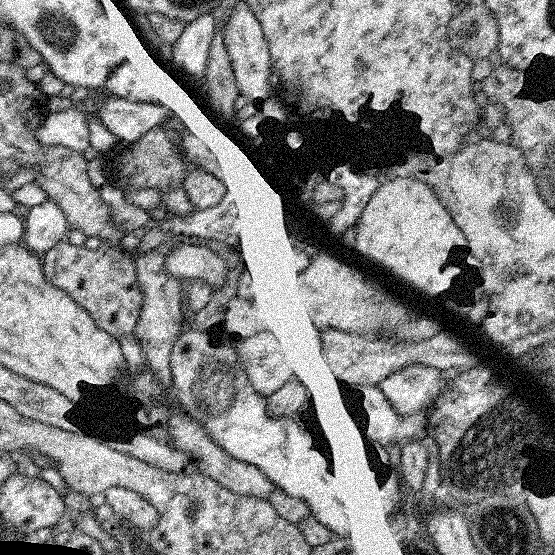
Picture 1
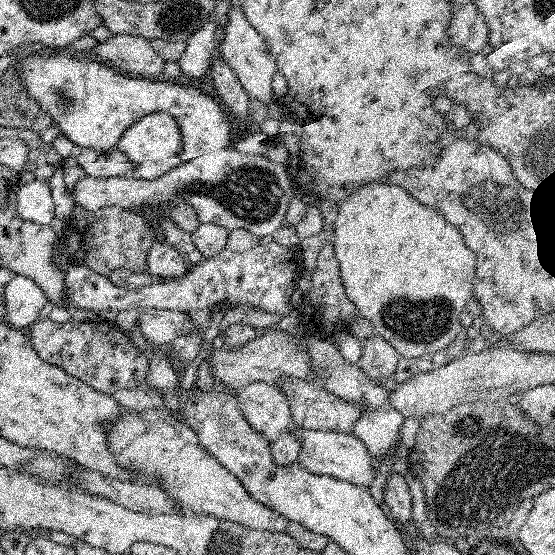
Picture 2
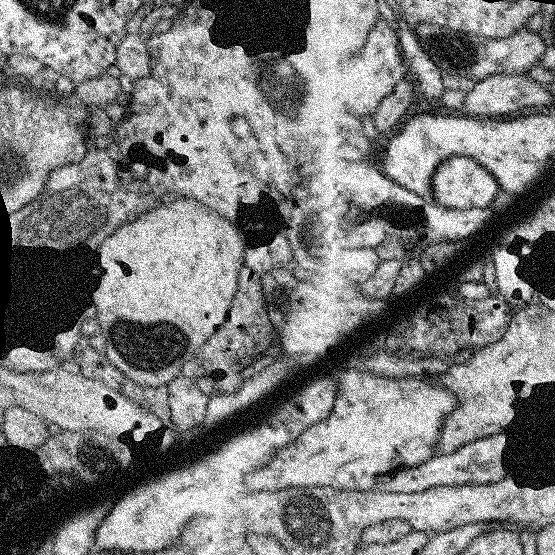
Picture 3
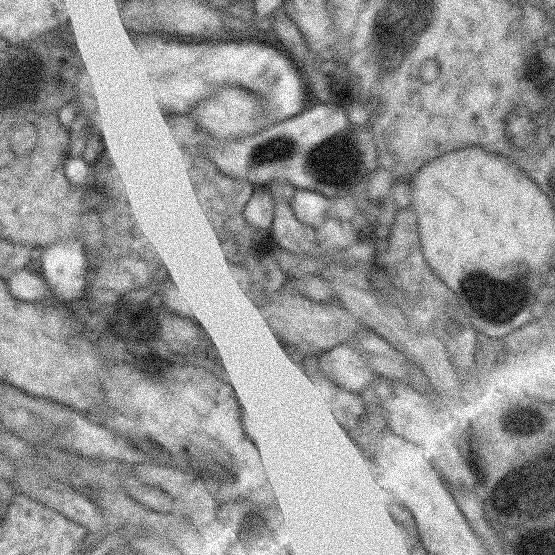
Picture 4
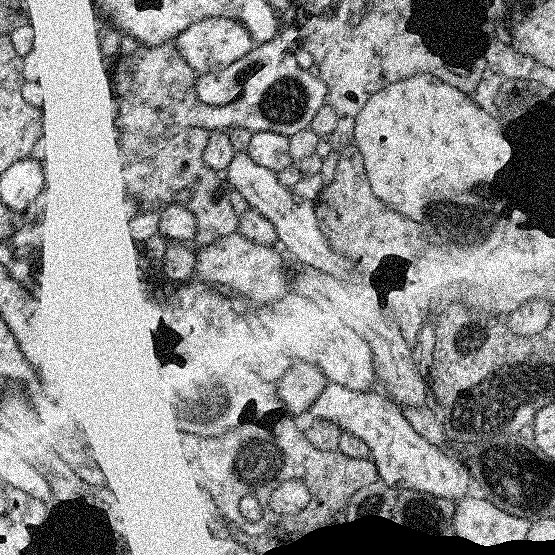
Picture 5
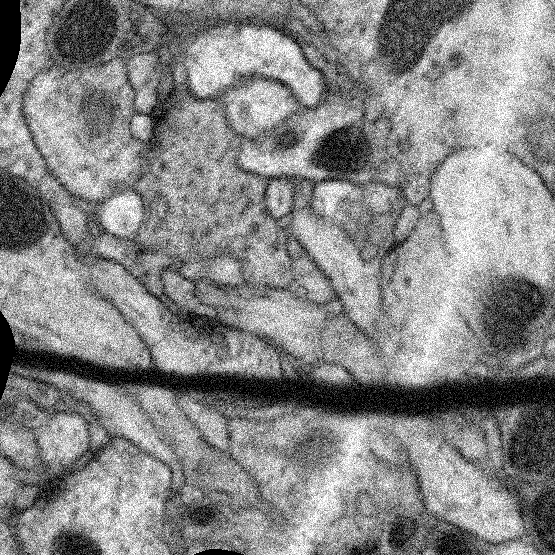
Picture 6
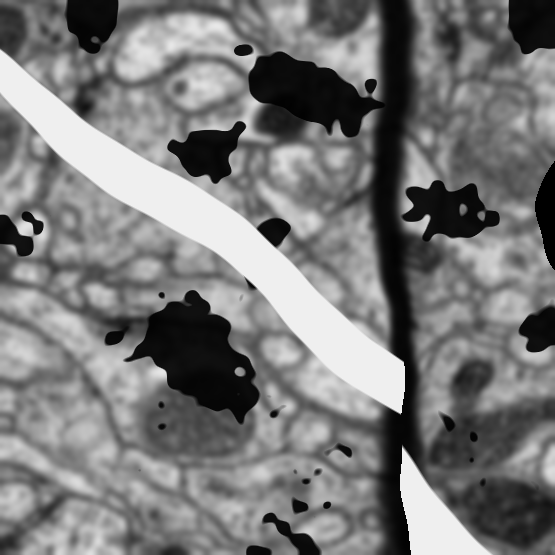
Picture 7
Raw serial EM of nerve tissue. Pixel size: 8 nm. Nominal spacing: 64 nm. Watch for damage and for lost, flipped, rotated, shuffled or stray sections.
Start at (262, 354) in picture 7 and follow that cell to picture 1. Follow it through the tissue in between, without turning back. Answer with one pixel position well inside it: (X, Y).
(269, 363)

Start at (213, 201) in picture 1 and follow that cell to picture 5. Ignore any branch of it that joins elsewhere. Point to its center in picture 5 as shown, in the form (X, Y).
(217, 154)

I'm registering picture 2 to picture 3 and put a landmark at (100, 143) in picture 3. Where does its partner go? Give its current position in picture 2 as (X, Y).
(464, 131)

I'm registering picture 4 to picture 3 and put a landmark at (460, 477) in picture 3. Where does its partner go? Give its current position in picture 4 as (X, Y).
(81, 443)

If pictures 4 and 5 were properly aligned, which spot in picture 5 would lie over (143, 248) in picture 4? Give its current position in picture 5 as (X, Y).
(149, 173)

